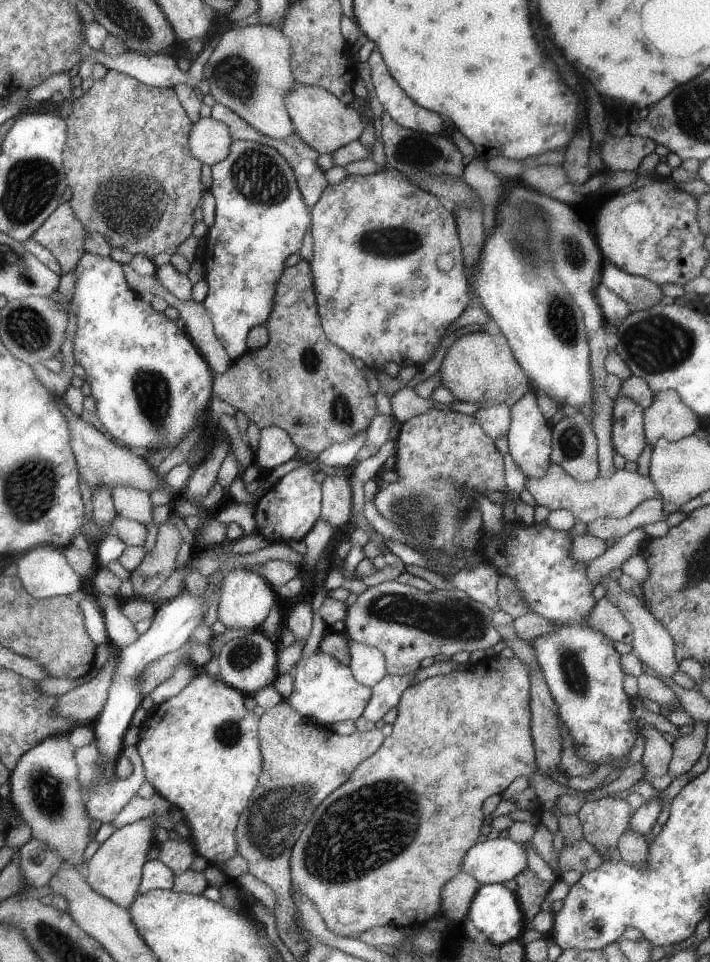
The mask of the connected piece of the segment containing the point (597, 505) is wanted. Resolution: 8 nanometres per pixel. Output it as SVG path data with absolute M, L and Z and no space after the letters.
M551 462L550 468L539 479L527 477L526 489L534 496L538 509L570 510L575 519L591 523L596 519L619 519L630 514L643 500L655 498L662 502L662 495L656 490L653 480L640 473L618 469L610 478L596 477L582 483L572 478L560 465Z

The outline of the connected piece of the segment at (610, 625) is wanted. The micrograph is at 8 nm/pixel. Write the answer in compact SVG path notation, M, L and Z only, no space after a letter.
M603 597L597 602L588 616L588 626L602 634L608 635L613 641L619 640L626 644L632 642L631 622L624 613L608 598Z

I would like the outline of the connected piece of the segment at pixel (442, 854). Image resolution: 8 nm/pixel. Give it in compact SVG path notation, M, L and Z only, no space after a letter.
M495 656L484 659L464 670L453 671L447 675L436 675L410 685L397 704L397 717L393 732L386 737L380 748L363 760L350 775L350 778L331 792L315 809L307 822L290 857L291 886L294 891L302 893L320 911L328 930L336 934L354 938L360 933L377 926L421 928L432 917L441 915L442 886L462 870L468 852L476 844L482 828L482 804L488 796L504 792L518 776L532 776L536 772L535 743L530 734L530 693L531 671L520 658Z

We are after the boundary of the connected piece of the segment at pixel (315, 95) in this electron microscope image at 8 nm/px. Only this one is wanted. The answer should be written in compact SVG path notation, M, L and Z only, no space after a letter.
M296 83L296 86L287 92L283 102L294 123L294 132L319 153L333 153L349 142L358 140L362 134L365 118L329 90Z

